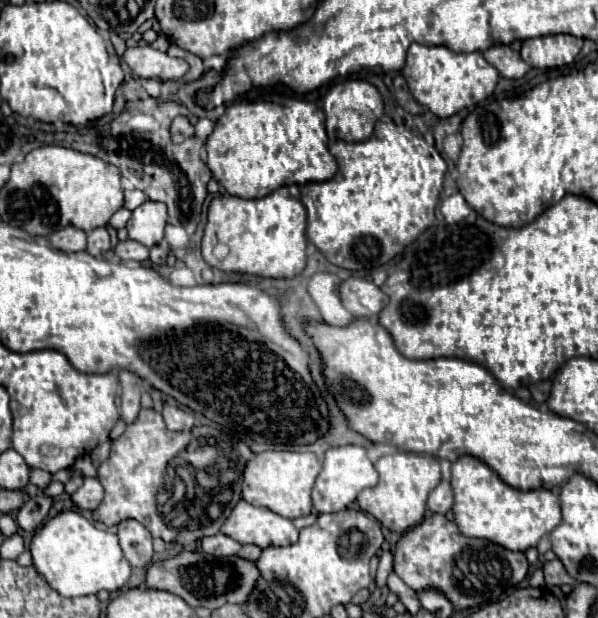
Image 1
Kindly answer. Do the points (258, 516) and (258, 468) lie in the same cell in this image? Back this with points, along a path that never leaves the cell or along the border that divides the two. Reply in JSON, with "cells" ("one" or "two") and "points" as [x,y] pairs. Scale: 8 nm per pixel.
{"cells":"two","points":[[241,498],[245,499],[250,505],[270,509],[270,511],[286,517],[286,519],[293,520]]}

